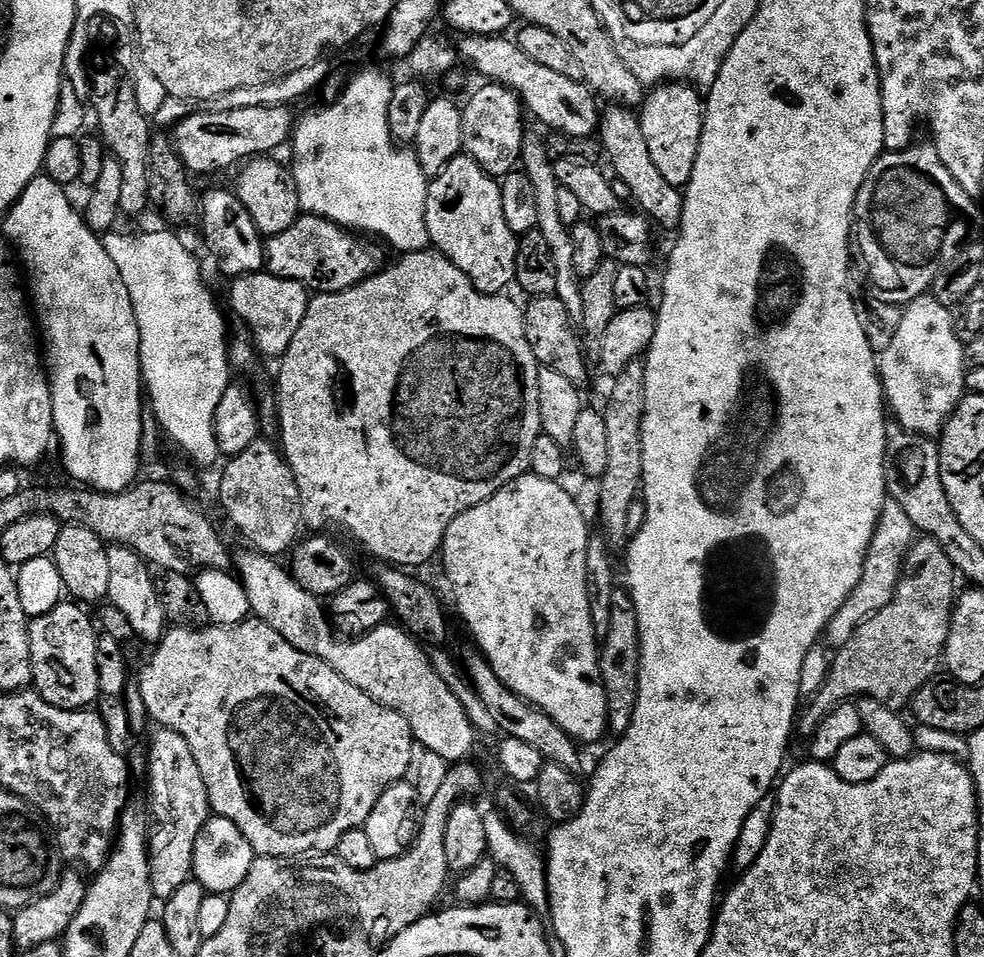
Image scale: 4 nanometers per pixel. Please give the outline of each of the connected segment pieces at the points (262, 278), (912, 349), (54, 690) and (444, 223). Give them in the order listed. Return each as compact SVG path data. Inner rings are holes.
M267 270L252 272L249 276L237 276L231 284L228 304L232 307L233 314L248 327L255 351L259 355L261 352L264 356L283 358L290 342L294 342L294 334L298 334L298 326L302 326L302 318L306 318L309 289L293 280L271 276Z
M930 294L911 300L904 308L902 323L898 325L890 346L878 356L880 385L884 387L887 407L891 415L892 412L896 415L895 423L915 436L939 437L944 431L944 423L966 395L966 348L956 336L952 317L949 305L938 302Z
M61 602L48 614L33 619L28 625L32 684L40 697L54 708L84 710L100 696L96 666L98 632L92 629L83 610L79 603Z
M461 154L454 157L450 166L442 170L442 174L431 177L426 198L424 221L431 247L442 253L451 264L456 266L468 279L468 283L485 296L503 293L507 284L511 285L516 279L516 246L518 238L506 226L502 214L502 198L500 186L495 179L489 178L468 159Z

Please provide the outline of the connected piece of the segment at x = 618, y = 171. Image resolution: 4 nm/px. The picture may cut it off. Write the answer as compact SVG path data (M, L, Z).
M604 112L600 117L598 139L603 155L612 163L615 178L626 182L630 188L631 203L636 203L641 213L657 229L681 227L684 218L684 196L681 189L670 186L654 166L650 152L646 150L646 140L642 138L640 117L633 112Z

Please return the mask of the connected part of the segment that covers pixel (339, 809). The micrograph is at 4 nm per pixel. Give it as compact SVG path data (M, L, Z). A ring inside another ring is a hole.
M249 618L242 624L236 624L232 628L217 628L215 626L204 626L199 630L191 628L172 628L165 631L164 636L160 639L159 644L151 649L152 657L144 664L144 669L140 672L140 700L144 703L144 708L157 721L159 727L169 728L178 734L182 734L182 738L186 738L186 742L190 746L190 754L194 754L194 762L198 764L198 770L202 776L202 782L206 788L208 795L208 807L221 820L228 820L236 825L236 829L244 835L244 840L252 848L253 853L257 857L261 856L279 856L281 858L304 858L307 852L328 852L335 853L338 842L342 842L342 834L346 834L355 828L363 828L366 818L370 818L370 810L374 810L374 806L378 806L378 798L382 798L382 794L386 794L386 790L390 786L401 783L405 779L404 776L409 775L410 769L414 764L414 741L412 731L406 722L406 718L402 718L402 714L398 714L394 710L390 710L386 706L382 706L378 702L374 702L374 698L370 698L362 690L358 690L358 686L350 686L350 682L346 682L346 678L342 678L337 672L331 668L326 662L322 662L316 656L312 656L309 652L298 650L294 646L290 646L284 638L282 638L273 628L261 624L255 618Z

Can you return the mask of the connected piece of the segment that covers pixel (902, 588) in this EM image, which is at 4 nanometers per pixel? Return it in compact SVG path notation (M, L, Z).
M917 539L908 551L907 559L903 564L903 575L897 583L893 600L884 609L878 610L869 617L853 637L831 657L823 686L799 709L799 735L801 732L804 738L812 737L818 726L839 704L856 698L852 696L873 696L880 703L877 705L888 710L907 709L912 703L914 694L918 694L922 686L932 681L939 673L936 671L941 671L946 638L950 634L952 609L958 595L956 580L958 581L958 573L946 558L946 554L942 554L941 547L933 540Z

